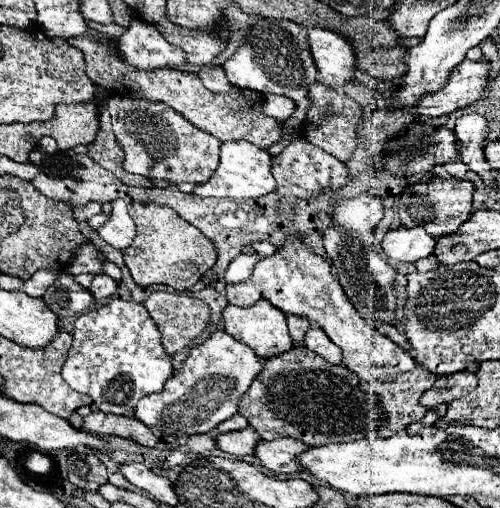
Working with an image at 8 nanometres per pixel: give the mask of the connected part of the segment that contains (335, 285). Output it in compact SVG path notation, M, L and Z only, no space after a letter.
M289 240L289 244L285 244L285 248L279 248L273 256L261 258L255 264L249 280L227 286L229 304L251 306L261 298L269 300L285 314L299 314L317 322L325 330L325 334L343 350L343 364L367 382L391 380L399 372L415 368L415 360L407 350L403 350L391 338L379 334L357 314L339 280L335 278L331 264L327 264L325 258L317 256L315 252L309 252L309 248L301 244L301 240Z

